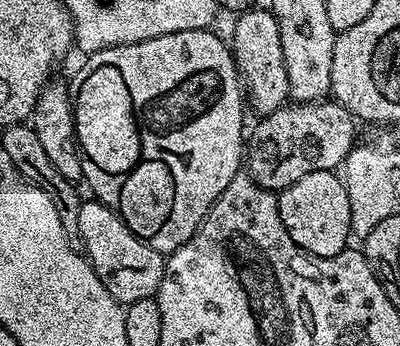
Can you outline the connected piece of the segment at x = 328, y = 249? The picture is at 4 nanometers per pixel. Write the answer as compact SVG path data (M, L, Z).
M335 171L315 172L306 174L306 178L298 178L294 186L279 193L278 203L290 238L294 238L302 250L315 256L333 256L349 247L348 236L352 232L350 198L343 179Z

